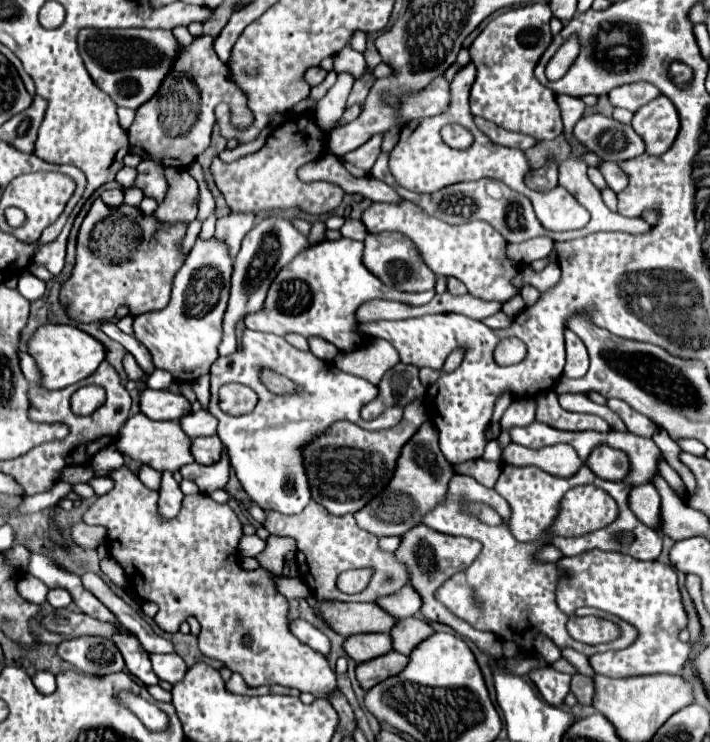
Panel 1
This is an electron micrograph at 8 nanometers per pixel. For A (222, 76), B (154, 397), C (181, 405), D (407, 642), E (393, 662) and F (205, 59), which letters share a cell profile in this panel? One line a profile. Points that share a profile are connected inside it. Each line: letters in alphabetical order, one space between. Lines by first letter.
A F
B C
D
E

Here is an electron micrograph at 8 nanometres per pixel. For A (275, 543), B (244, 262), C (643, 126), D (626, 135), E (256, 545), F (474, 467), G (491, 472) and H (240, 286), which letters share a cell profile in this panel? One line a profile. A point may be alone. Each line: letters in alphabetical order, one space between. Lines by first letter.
A
B H
C
D
E
F G

